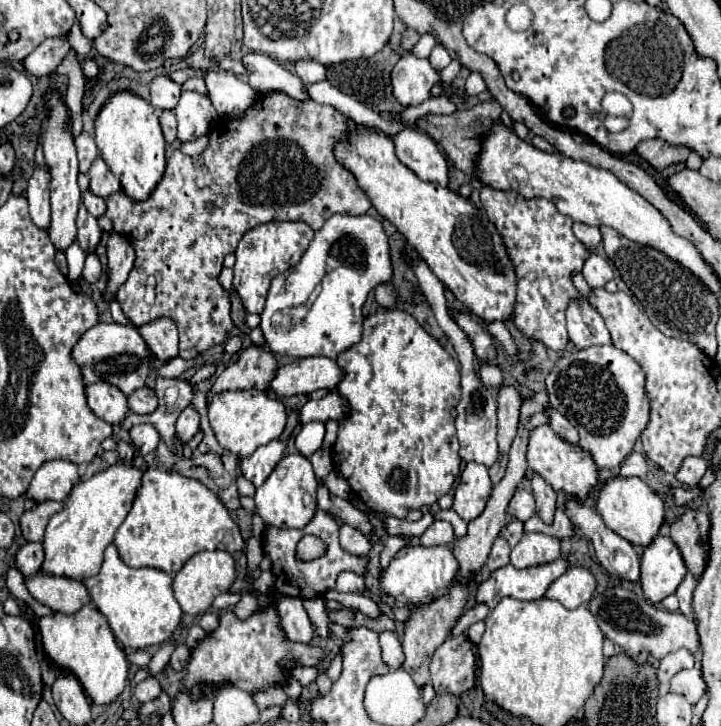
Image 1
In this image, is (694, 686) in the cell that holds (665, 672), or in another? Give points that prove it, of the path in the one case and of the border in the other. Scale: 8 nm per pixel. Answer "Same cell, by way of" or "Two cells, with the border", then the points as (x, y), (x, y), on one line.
Two cells, with the border (670, 682), (670, 680), (678, 672), (681, 671)

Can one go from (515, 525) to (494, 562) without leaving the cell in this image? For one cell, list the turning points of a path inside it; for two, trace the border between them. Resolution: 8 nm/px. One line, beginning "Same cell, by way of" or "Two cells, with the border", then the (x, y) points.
Two cells, with the border (501, 535), (504, 538), (506, 538), (508, 544), (512, 547)

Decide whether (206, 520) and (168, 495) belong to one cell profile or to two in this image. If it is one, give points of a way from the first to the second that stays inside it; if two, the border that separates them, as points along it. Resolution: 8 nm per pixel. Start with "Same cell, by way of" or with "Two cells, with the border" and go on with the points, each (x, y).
Same cell, by way of (176, 495)

